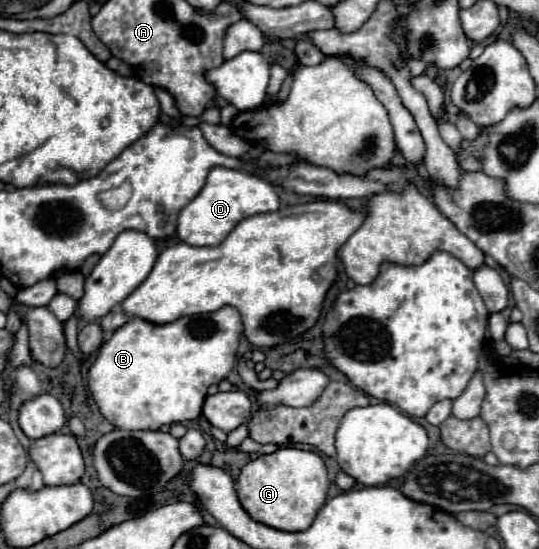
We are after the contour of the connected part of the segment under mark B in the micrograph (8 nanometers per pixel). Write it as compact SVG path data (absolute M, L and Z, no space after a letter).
M224 306L208 314L184 316L164 326L132 318L102 344L88 372L88 390L100 414L118 430L158 430L162 424L196 420L202 414L208 388L224 380L234 368L242 330L240 312L234 306Z

